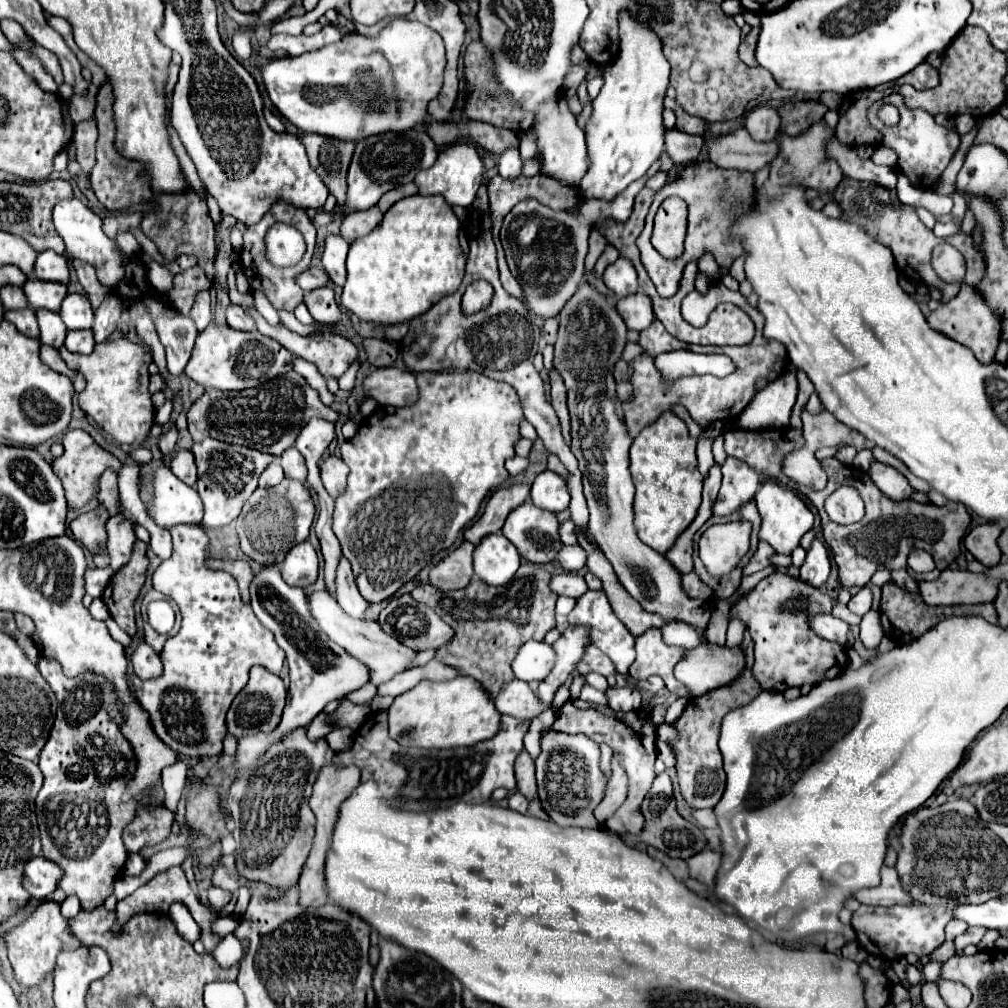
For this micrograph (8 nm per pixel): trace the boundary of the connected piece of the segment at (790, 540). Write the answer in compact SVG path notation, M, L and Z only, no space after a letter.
M767 480L759 486L757 494L755 494L755 502L761 514L761 530L759 530L759 540L769 542L777 554L791 554L797 546L801 536L813 526L813 514L807 508L807 504L795 494L785 490L783 486L779 486L773 480Z

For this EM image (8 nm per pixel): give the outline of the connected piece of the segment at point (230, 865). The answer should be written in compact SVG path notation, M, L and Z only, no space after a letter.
M221 856L219 858L219 862L217 862L215 870L213 870L211 882L213 882L213 886L219 886L223 890L237 892L237 888L239 888L239 874L237 874L233 856Z

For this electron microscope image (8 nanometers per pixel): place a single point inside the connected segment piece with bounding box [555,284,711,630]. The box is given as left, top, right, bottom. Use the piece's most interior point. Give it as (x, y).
(591, 336)

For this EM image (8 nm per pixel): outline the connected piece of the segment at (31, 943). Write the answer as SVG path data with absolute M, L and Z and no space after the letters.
M53 900L39 904L21 924L5 932L3 940L9 950L9 962L15 966L15 980L25 988L39 986L45 976L55 970L55 962L61 952L81 948L79 938L75 938L69 930L69 920L61 914L61 906Z

